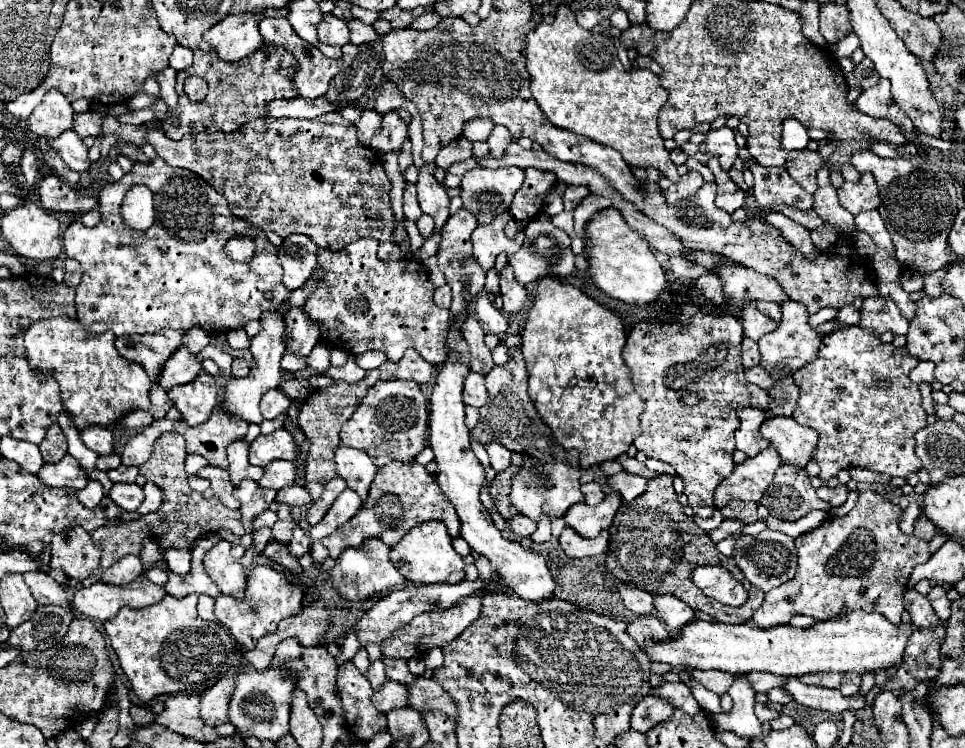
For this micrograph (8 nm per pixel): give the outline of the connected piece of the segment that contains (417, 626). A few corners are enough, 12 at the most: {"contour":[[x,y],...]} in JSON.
{"contour":[[480,598],[422,612],[380,644],[390,658],[444,648],[478,616]]}

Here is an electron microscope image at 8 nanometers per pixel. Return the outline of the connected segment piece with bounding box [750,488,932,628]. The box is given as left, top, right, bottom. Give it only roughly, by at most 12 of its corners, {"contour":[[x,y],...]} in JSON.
{"contour":[[860,490],[846,516],[794,540],[796,576],[750,624],[856,608],[900,624],[932,556],[902,510]]}

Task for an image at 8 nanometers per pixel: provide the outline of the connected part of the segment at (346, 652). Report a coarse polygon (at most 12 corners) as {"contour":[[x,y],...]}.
{"contour":[[346,636],[342,652],[336,656],[336,664],[352,660],[360,648],[356,636]]}

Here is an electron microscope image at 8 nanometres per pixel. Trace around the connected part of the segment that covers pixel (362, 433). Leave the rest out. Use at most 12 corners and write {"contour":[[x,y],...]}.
{"contour":[[412,380],[376,382],[340,438],[376,466],[408,464],[426,406]]}

